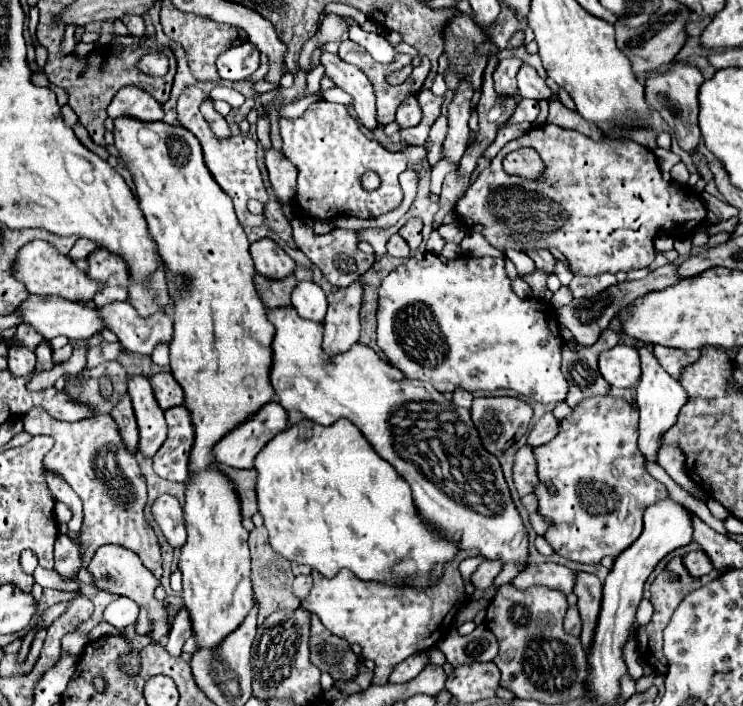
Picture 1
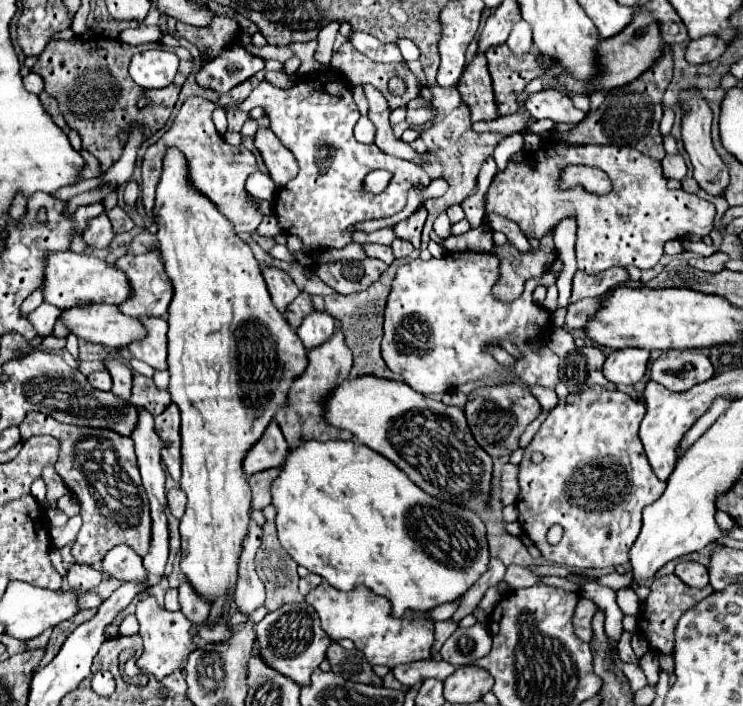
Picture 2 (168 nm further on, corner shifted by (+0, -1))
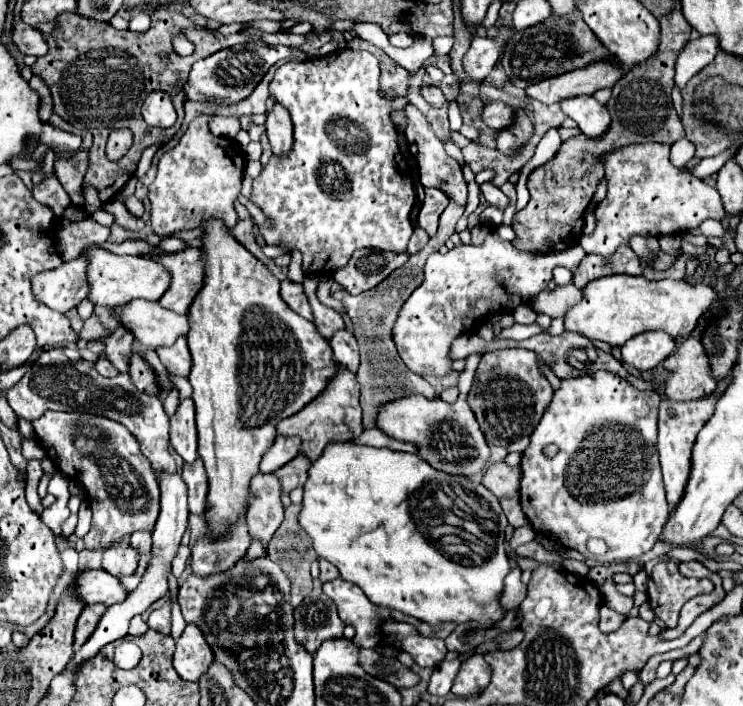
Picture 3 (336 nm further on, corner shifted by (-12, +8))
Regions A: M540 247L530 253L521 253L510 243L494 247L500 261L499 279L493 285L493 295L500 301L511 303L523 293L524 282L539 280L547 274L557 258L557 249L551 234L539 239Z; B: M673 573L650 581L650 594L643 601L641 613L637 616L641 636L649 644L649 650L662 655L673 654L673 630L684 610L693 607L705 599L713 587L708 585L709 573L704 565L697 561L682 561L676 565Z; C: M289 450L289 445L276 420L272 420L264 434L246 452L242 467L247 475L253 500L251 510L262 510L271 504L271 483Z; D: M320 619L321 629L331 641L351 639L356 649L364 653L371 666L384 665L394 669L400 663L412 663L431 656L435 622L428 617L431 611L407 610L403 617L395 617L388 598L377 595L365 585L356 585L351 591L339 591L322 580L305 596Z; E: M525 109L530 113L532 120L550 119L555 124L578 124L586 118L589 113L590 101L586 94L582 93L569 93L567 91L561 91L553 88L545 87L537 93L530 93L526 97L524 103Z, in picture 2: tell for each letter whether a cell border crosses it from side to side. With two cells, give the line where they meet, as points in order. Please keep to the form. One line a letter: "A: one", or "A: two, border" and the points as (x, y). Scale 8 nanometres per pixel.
A: one
B: two, border (673, 573), (690, 586), (703, 587), (708, 585)
C: two, border (278, 468), (273, 466), (247, 476)
D: one
E: two, border (565, 91), (564, 93), (571, 102), (586, 114)

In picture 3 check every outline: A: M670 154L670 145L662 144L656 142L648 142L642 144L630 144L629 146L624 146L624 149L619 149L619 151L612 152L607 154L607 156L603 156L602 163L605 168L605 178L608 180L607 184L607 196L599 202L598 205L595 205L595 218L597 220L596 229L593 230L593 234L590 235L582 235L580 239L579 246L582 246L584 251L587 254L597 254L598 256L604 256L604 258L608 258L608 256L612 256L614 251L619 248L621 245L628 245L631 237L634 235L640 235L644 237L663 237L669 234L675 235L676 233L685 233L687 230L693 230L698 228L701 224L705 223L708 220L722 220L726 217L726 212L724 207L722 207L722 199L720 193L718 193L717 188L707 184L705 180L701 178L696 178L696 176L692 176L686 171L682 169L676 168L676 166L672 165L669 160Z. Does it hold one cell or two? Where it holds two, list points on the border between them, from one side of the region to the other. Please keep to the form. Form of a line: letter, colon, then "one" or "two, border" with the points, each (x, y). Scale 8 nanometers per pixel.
A: one

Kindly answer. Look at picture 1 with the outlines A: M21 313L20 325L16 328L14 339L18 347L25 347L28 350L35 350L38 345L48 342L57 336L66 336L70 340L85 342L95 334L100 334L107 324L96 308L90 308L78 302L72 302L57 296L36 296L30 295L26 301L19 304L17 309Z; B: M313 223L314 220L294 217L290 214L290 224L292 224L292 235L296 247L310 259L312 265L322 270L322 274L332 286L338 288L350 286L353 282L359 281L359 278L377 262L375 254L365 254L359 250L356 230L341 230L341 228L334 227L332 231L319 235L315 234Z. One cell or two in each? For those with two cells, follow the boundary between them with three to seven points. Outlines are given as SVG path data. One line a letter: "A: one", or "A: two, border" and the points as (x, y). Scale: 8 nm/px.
A: two, border (22, 322), (32, 326), (45, 341)
B: one

